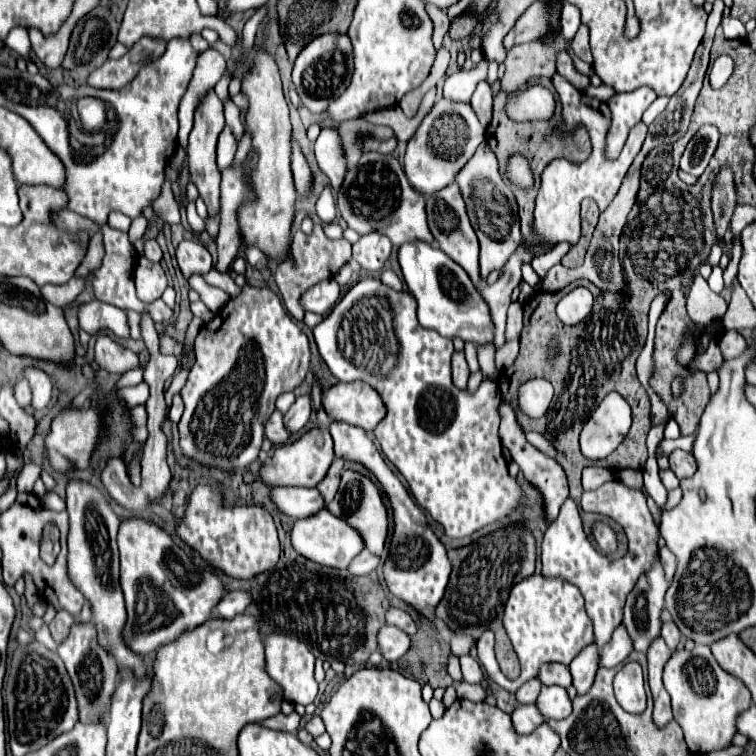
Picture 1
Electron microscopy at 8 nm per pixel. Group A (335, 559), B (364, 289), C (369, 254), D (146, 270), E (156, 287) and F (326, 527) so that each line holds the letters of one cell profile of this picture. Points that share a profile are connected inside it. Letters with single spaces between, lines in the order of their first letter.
A F
B
C
D E

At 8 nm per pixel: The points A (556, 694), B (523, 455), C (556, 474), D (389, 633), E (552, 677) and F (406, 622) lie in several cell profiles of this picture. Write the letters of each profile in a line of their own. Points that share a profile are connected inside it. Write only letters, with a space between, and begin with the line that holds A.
A
B C
D
E
F

